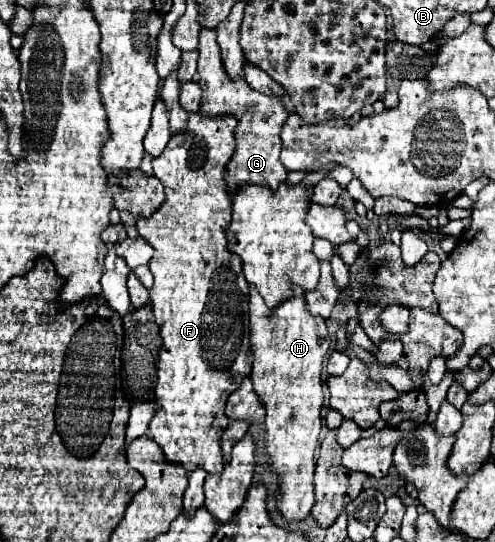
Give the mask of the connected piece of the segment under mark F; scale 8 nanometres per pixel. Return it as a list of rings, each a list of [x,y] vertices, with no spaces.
[[[190,114],[188,118],[188,130],[184,132],[184,136],[180,134],[180,138],[170,138],[164,154],[160,154],[160,158],[154,158],[154,176],[164,184],[166,188],[166,202],[160,206],[160,210],[156,210],[156,214],[152,214],[152,218],[138,218],[136,228],[140,238],[144,238],[152,248],[154,248],[154,256],[148,264],[152,276],[154,276],[154,286],[150,288],[150,306],[154,312],[154,322],[160,326],[160,336],[162,336],[162,348],[160,348],[160,360],[158,360],[158,384],[156,384],[156,414],[150,422],[150,428],[146,432],[146,438],[154,440],[162,450],[168,462],[172,464],[180,464],[186,470],[196,470],[202,468],[208,474],[220,474],[224,468],[224,460],[222,460],[222,448],[220,448],[220,438],[222,432],[228,426],[228,418],[224,414],[226,408],[226,400],[228,396],[242,384],[242,380],[250,374],[250,360],[248,360],[248,282],[244,280],[242,274],[242,266],[240,266],[240,258],[236,258],[236,254],[228,252],[228,240],[224,230],[228,228],[230,222],[230,196],[226,194],[226,186],[224,186],[224,170],[228,164],[228,158],[232,158],[232,150],[234,150],[234,128],[236,128],[236,120],[232,116],[220,116],[220,118],[204,118],[200,114]]]

